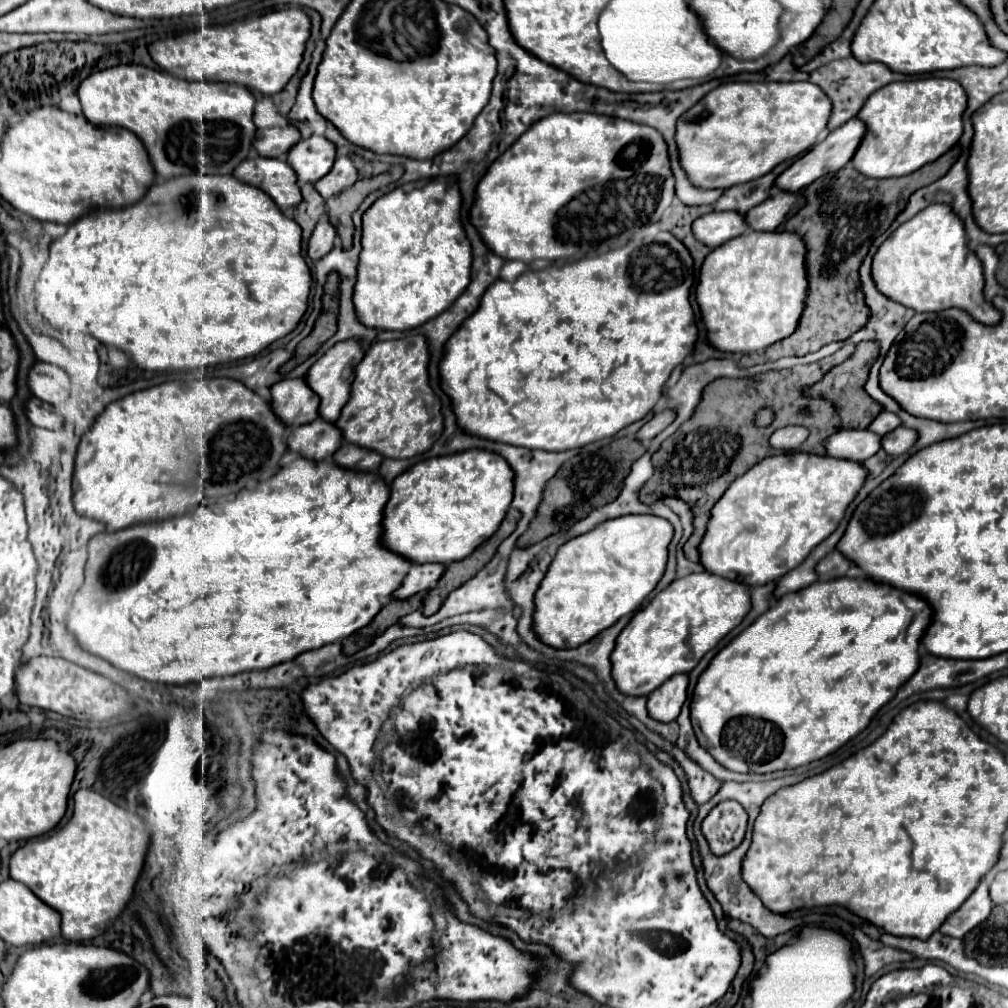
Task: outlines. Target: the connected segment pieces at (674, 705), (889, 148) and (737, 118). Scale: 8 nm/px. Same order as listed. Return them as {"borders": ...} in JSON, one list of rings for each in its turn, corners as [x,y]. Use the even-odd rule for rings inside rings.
{"borders":[[[[676,674],[674,678],[658,686],[658,690],[654,690],[648,696],[650,716],[662,722],[676,720],[682,704],[686,702],[686,688],[688,688],[688,674]]],[[[920,78],[884,86],[878,94],[870,96],[870,102],[858,114],[866,124],[866,136],[850,164],[870,178],[892,178],[916,172],[924,164],[938,160],[960,140],[966,104],[966,90],[948,78]]],[[[728,82],[708,92],[678,120],[676,142],[680,164],[702,188],[730,188],[756,180],[776,168],[780,162],[794,158],[821,142],[828,134],[828,118],[832,114],[830,98],[810,82]]]]}

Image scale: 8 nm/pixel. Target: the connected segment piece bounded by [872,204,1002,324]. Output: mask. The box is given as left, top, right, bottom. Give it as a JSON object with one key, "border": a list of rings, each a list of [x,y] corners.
{"border":[[[930,204],[928,208],[918,212],[912,220],[904,222],[878,248],[874,262],[872,262],[872,274],[874,274],[876,286],[882,294],[888,294],[890,300],[902,302],[904,306],[910,306],[916,312],[938,312],[938,310],[946,310],[950,306],[960,306],[962,310],[974,314],[974,318],[978,318],[978,322],[982,322],[982,324],[998,324],[1002,320],[1000,310],[984,300],[982,262],[978,260],[974,250],[968,248],[964,222],[954,214],[954,210],[948,204]]]}

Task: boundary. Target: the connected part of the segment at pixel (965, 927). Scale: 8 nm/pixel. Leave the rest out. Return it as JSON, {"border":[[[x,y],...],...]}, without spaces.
{"border":[[[984,878],[974,894],[968,898],[966,904],[962,904],[954,914],[948,916],[948,920],[942,924],[940,932],[956,938],[964,938],[972,928],[976,928],[980,922],[984,922],[990,916],[992,900],[988,894],[988,878]]]}

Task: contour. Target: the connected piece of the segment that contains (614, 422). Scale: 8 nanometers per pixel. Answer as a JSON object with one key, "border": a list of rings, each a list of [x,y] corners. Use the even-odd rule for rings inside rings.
{"border":[[[656,220],[636,228],[636,232],[632,234],[632,238],[624,248],[614,248],[604,254],[590,250],[581,258],[578,254],[572,258],[558,258],[558,260],[534,260],[528,266],[528,270],[512,282],[506,280],[494,282],[494,286],[490,286],[490,290],[486,290],[486,294],[482,296],[478,310],[470,318],[466,318],[462,330],[458,330],[458,334],[454,334],[450,342],[446,342],[446,354],[440,362],[442,390],[454,402],[454,414],[458,416],[458,424],[466,426],[470,434],[478,434],[482,438],[510,442],[514,446],[524,446],[524,448],[562,452],[562,450],[582,448],[602,438],[610,438],[628,424],[642,420],[660,400],[672,370],[678,364],[682,364],[688,354],[694,352],[694,344],[698,340],[698,326],[690,304],[690,288],[694,286],[694,262],[686,246],[674,234],[662,230],[660,220]]]}

